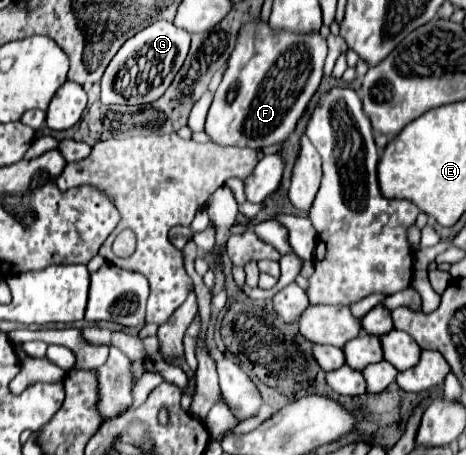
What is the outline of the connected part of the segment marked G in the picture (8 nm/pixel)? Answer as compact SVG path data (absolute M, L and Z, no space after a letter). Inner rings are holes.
M159 20L147 26L145 30L137 32L121 46L121 50L109 62L101 80L101 102L103 104L151 104L155 98L161 98L163 92L173 82L179 68L183 66L185 56L189 52L189 42L191 42L191 34L167 20ZM127 60L143 60L143 64L139 64L143 72L135 76L135 80L139 80L139 88L135 88L131 96L123 96L123 92L115 92L115 80L119 80L119 72L123 72L123 64L127 64Z

